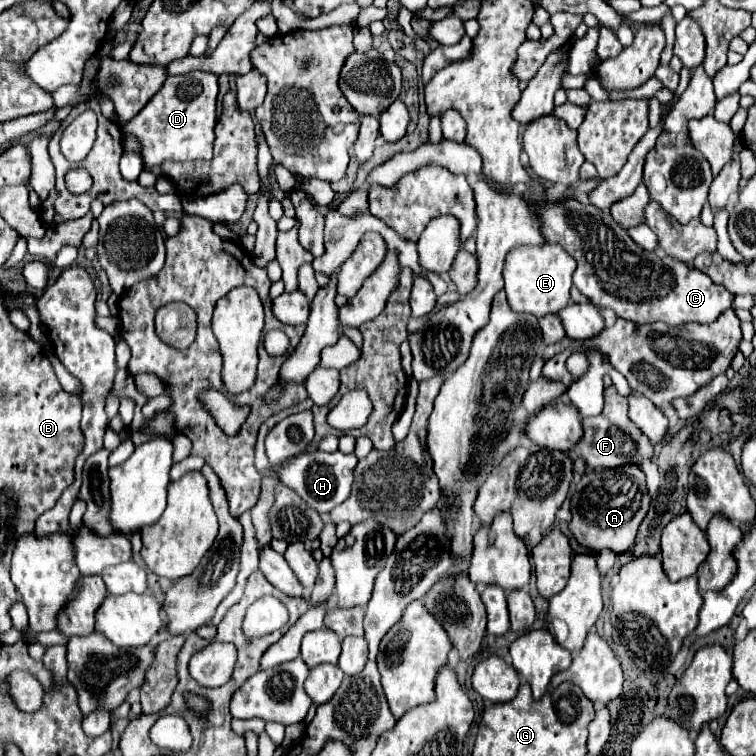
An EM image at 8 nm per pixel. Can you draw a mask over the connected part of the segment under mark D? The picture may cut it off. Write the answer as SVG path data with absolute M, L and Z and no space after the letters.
M192 71L184 75L170 75L162 85L160 93L148 101L148 105L122 127L124 133L134 135L142 147L142 161L144 169L152 171L158 169L164 161L192 161L192 159L210 159L212 157L212 141L214 141L214 127L216 127L216 97L218 97L218 77L212 73Z

